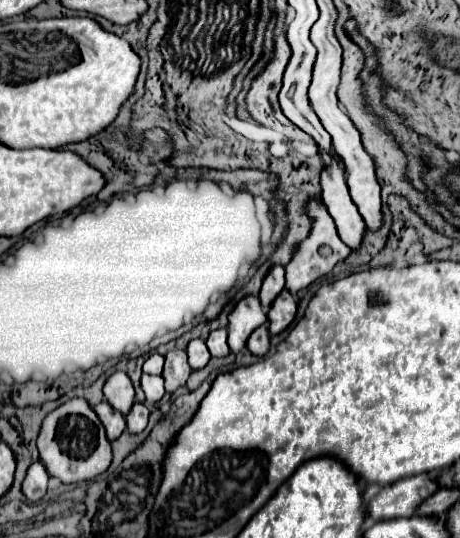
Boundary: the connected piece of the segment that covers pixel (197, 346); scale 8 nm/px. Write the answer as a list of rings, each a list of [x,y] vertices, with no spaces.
[[[193,339],[187,345],[187,355],[189,355],[191,369],[203,369],[209,363],[209,359],[211,359],[211,355],[209,355],[207,345],[205,345],[203,339]]]

